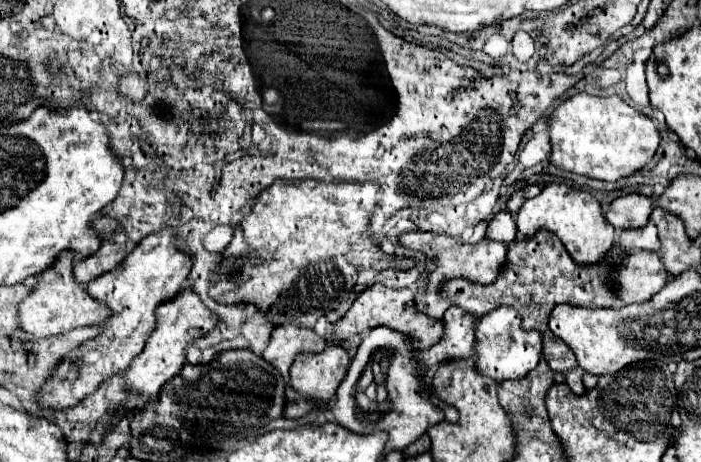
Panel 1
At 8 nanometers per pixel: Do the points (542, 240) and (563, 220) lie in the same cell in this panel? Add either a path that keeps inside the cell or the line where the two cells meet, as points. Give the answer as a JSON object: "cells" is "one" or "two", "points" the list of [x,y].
{"cells":"two","points":[[519,236],[532,237],[539,229],[552,231],[559,237],[561,243],[567,248],[567,251],[577,263],[583,265],[598,263]]}

